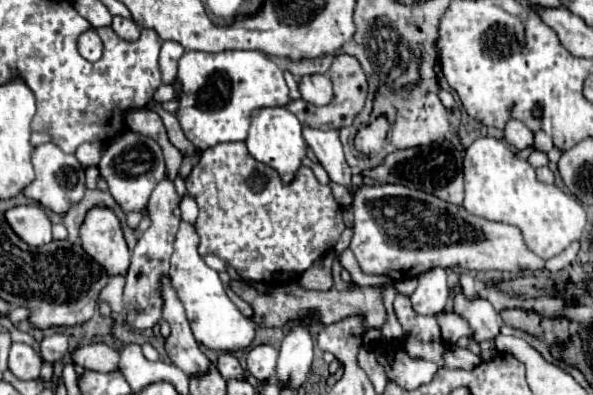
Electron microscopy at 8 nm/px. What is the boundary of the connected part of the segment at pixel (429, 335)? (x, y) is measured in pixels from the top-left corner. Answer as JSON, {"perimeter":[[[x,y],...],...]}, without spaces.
{"perimeter":[[[400,293],[394,299],[394,313],[406,335],[404,345],[402,345],[404,351],[410,357],[442,363],[442,351],[446,351],[448,343],[440,335],[436,317],[418,315],[410,305],[410,297],[400,295]]]}

